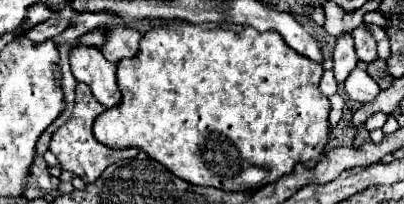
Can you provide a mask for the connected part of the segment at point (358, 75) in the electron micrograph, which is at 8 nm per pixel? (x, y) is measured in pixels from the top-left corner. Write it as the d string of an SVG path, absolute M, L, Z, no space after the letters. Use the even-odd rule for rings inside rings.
M354 68L354 70L350 72L350 76L346 78L344 86L346 86L346 94L348 94L352 100L362 102L362 104L372 102L372 100L376 98L376 94L380 92L378 84L368 76L368 72L364 72L364 70L360 70L360 68Z

